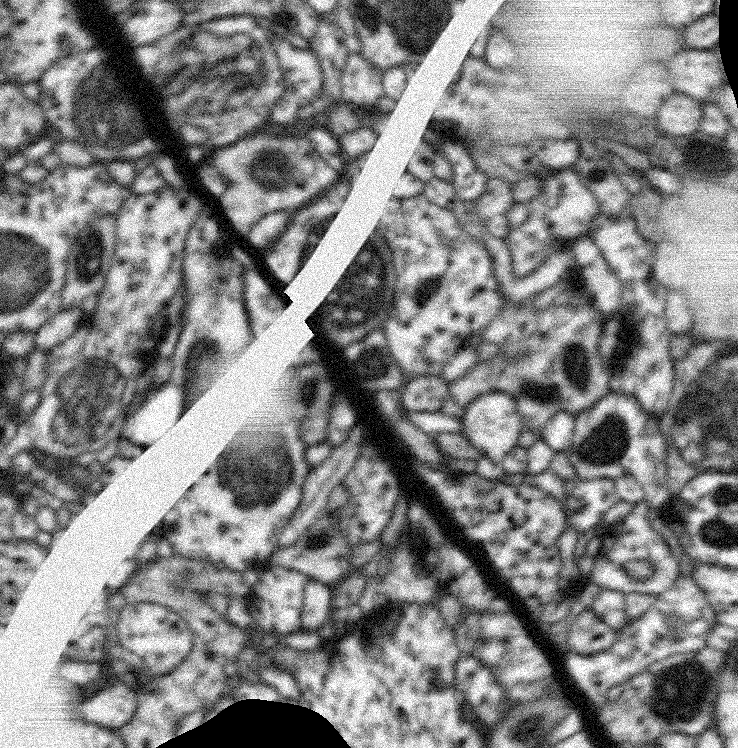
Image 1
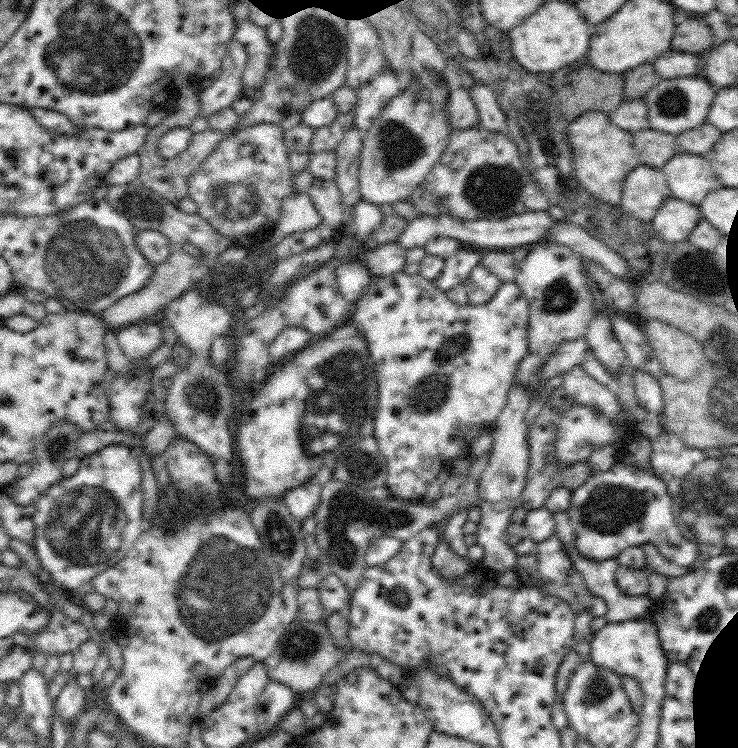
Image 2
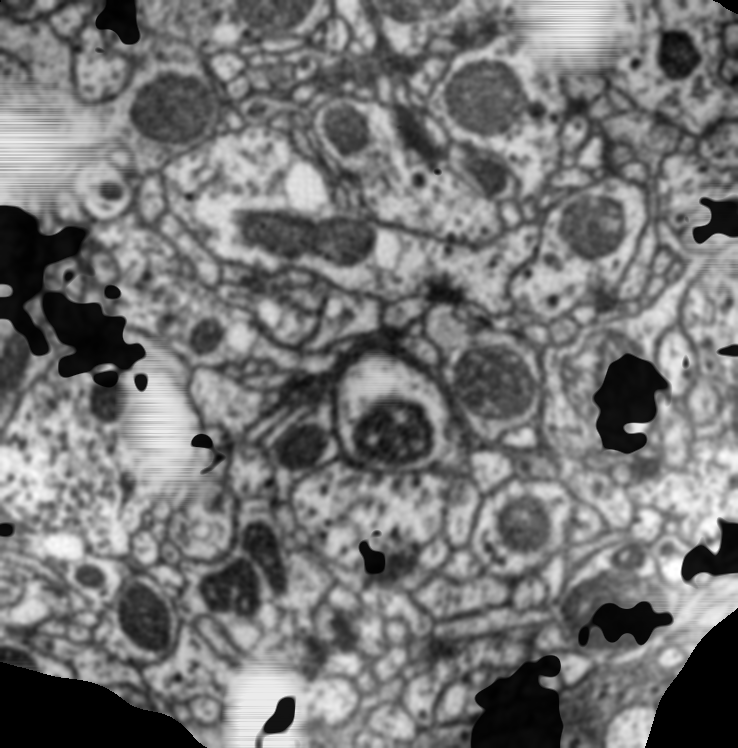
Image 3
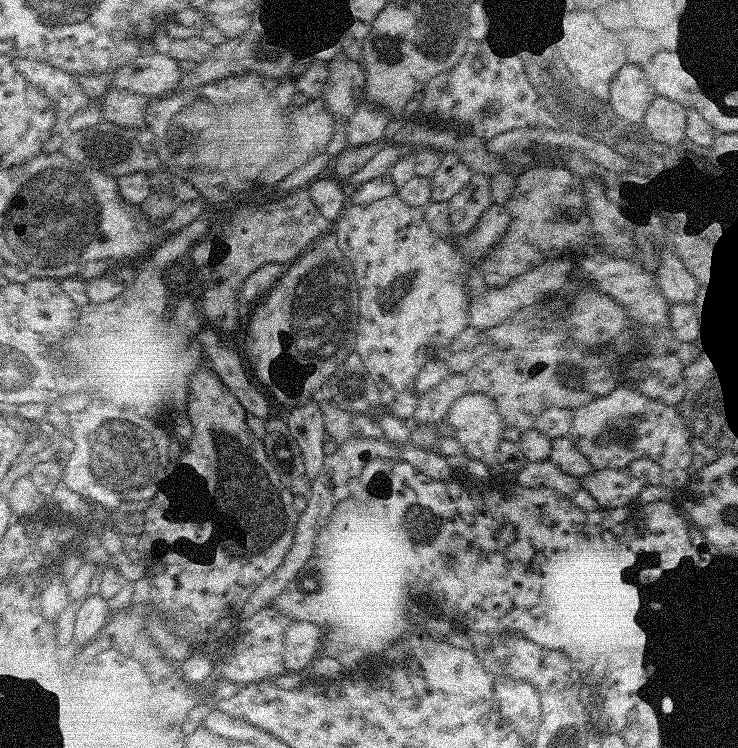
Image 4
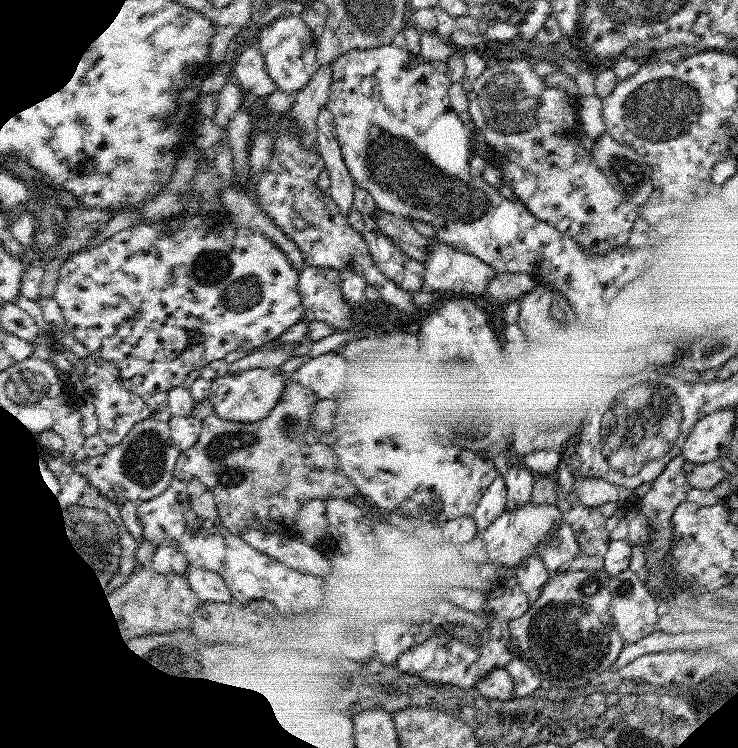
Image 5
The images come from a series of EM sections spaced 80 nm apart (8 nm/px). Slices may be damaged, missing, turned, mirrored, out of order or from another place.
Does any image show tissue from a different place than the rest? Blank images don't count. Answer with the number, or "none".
none

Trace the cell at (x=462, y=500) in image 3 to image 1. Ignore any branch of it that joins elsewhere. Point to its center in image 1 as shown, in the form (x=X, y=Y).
(x=406, y=185)

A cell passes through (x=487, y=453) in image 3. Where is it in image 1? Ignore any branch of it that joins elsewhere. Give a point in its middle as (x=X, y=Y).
(x=357, y=143)

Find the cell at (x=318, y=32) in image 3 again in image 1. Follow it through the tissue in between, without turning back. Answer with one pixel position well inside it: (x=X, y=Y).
(x=91, y=380)

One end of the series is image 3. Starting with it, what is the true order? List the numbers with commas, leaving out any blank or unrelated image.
3, 5, 1, 4, 2

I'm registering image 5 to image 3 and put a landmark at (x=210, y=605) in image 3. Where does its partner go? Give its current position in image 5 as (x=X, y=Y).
(x=206, y=463)

